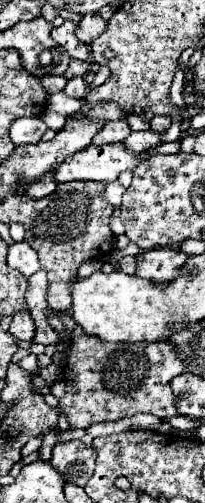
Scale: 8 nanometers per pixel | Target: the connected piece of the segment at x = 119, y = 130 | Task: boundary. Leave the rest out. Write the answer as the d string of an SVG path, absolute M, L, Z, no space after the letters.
M111 121L111 125L103 125L103 129L93 137L91 145L105 145L105 143L121 143L129 137L131 129L129 123L123 121Z

